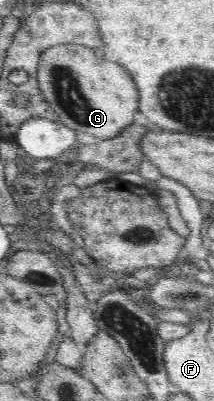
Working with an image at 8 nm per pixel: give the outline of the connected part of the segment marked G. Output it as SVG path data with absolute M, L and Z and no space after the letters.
M60 44L49 47L47 50L42 51L40 54L40 61L37 65L37 82L38 87L42 96L42 99L48 103L50 109L55 111L56 117L58 117L58 122L70 129L73 129L80 135L83 139L92 139L92 140L108 140L114 139L124 131L128 125L132 124L134 121L134 115L139 113L139 97L138 97L138 88L134 83L134 80L128 75L128 71L124 69L124 67L120 67L120 65L116 65L116 63L108 63L108 61L104 61L104 59L100 59L98 55L96 55L96 51L94 48L89 48L86 46L79 46L76 44Z

